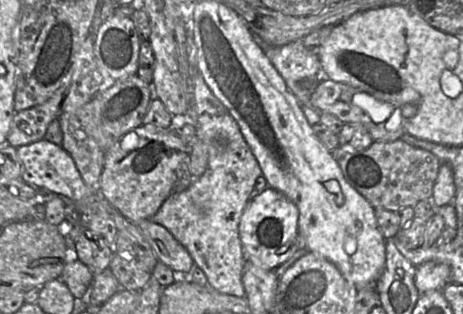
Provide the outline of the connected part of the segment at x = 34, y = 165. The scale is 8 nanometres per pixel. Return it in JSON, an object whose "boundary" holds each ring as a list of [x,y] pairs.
{"boundary":[[[44,138],[18,147],[17,153],[21,164],[21,178],[35,189],[53,193],[62,198],[68,198],[71,201],[81,201],[82,199],[89,198],[112,206],[101,194],[100,190],[93,190],[85,184],[73,158],[62,146],[56,145]]]}

